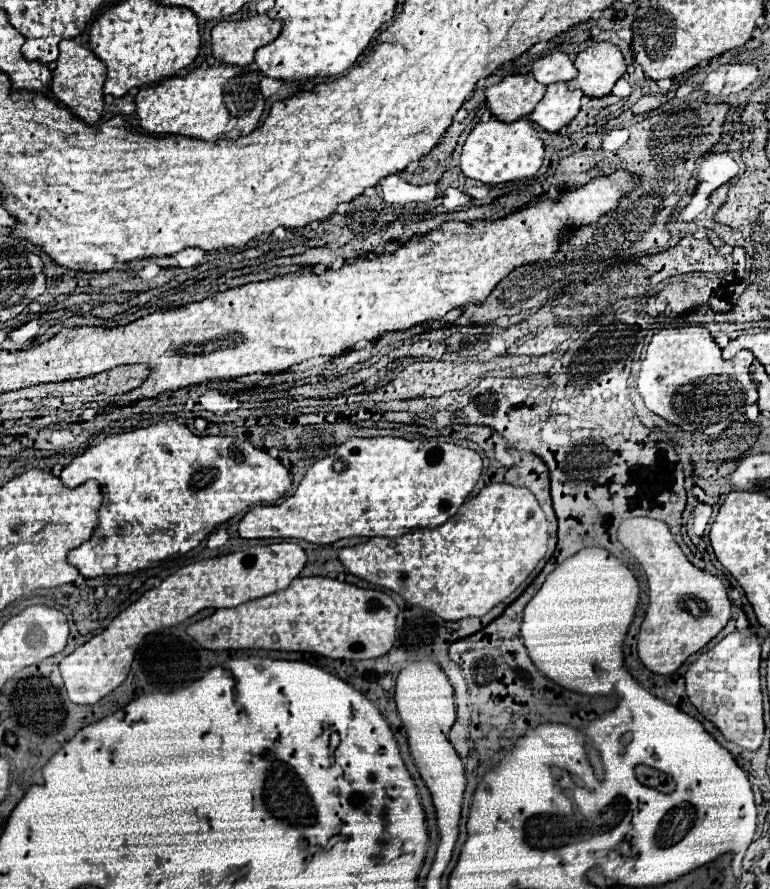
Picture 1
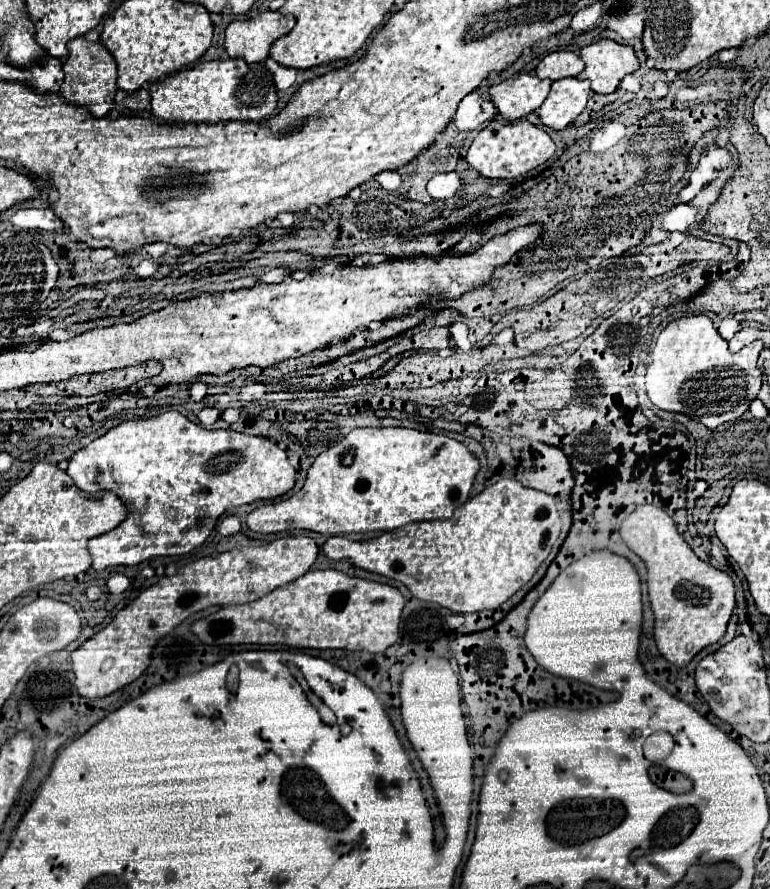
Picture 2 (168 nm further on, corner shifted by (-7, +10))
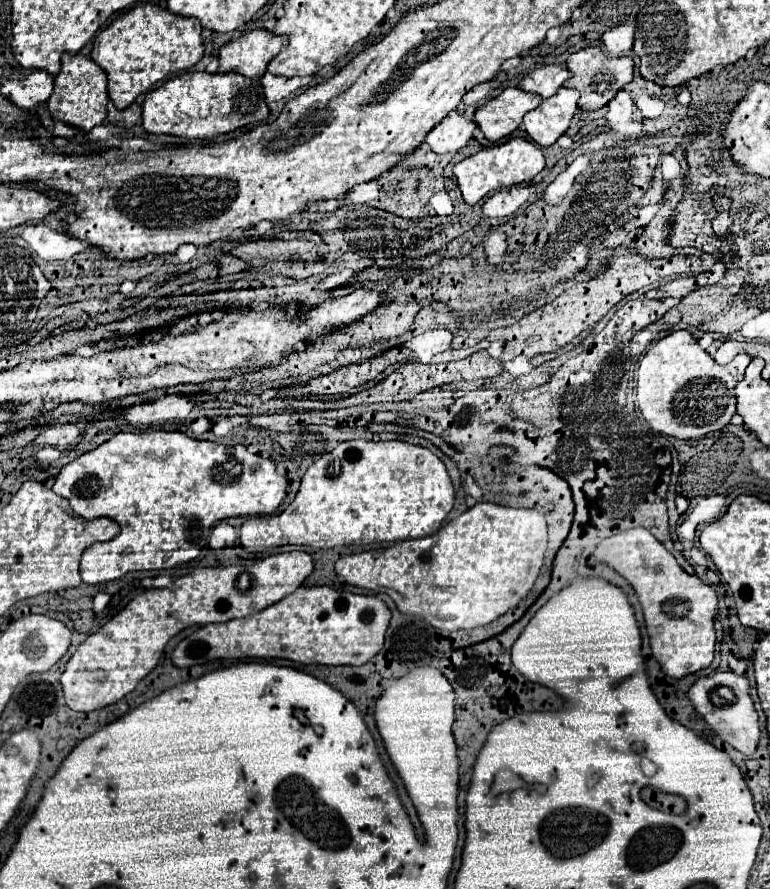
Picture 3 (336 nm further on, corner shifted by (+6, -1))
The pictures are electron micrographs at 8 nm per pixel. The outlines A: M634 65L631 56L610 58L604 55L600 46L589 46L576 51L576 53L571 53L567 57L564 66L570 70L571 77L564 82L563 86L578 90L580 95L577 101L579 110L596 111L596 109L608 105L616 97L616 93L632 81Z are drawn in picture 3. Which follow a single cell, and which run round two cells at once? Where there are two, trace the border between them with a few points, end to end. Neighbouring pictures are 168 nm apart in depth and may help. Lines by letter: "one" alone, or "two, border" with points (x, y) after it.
A: one

